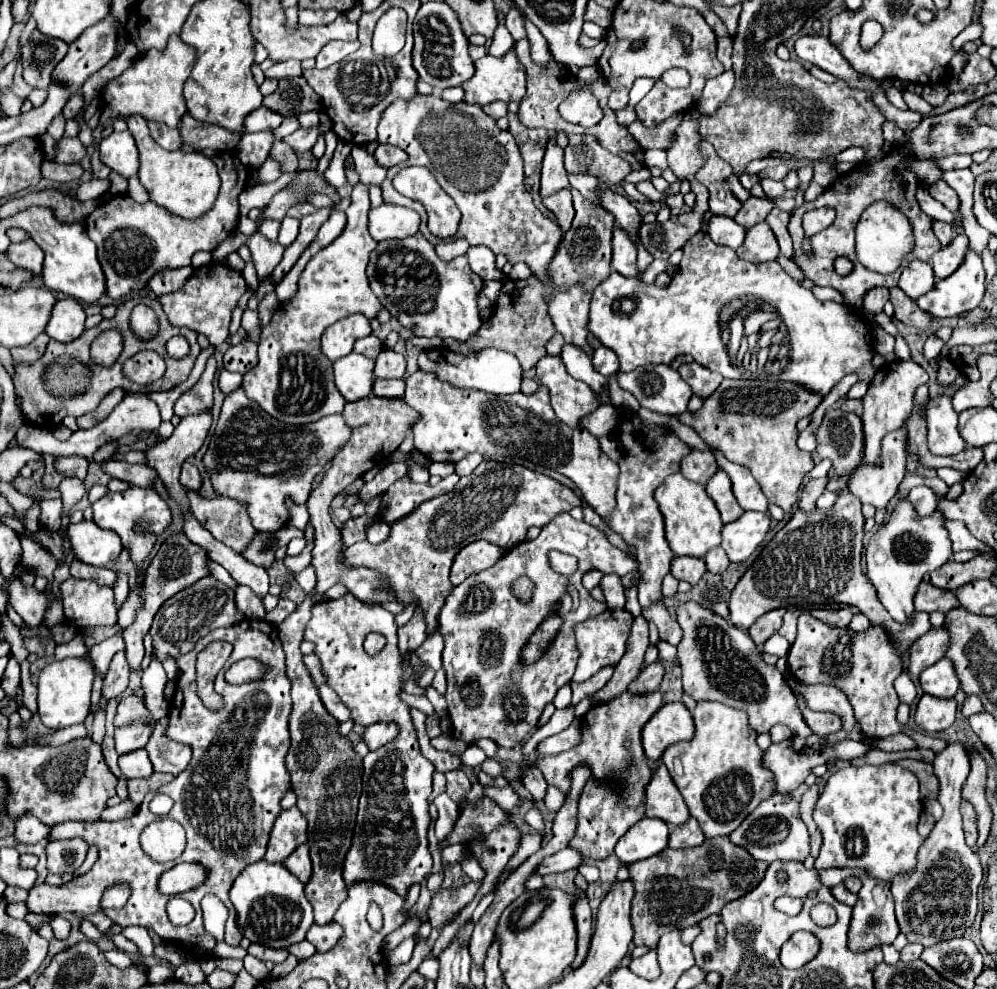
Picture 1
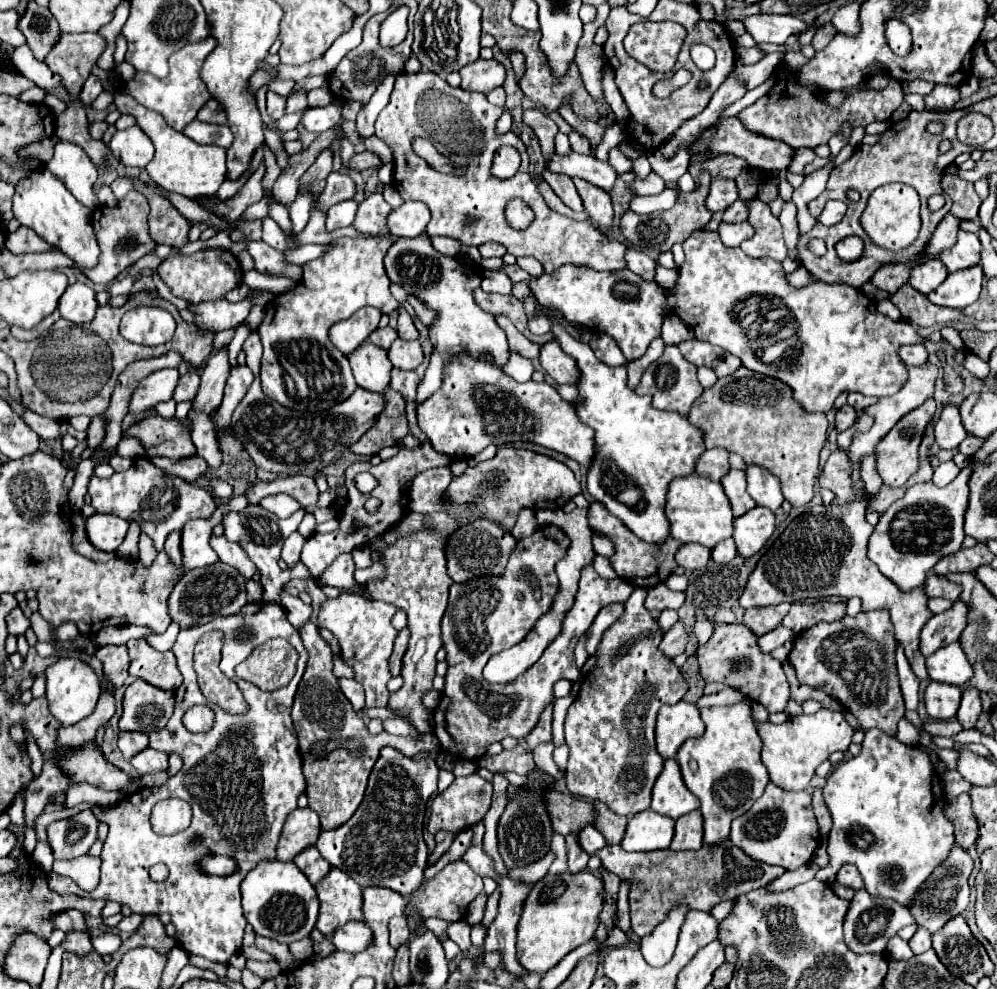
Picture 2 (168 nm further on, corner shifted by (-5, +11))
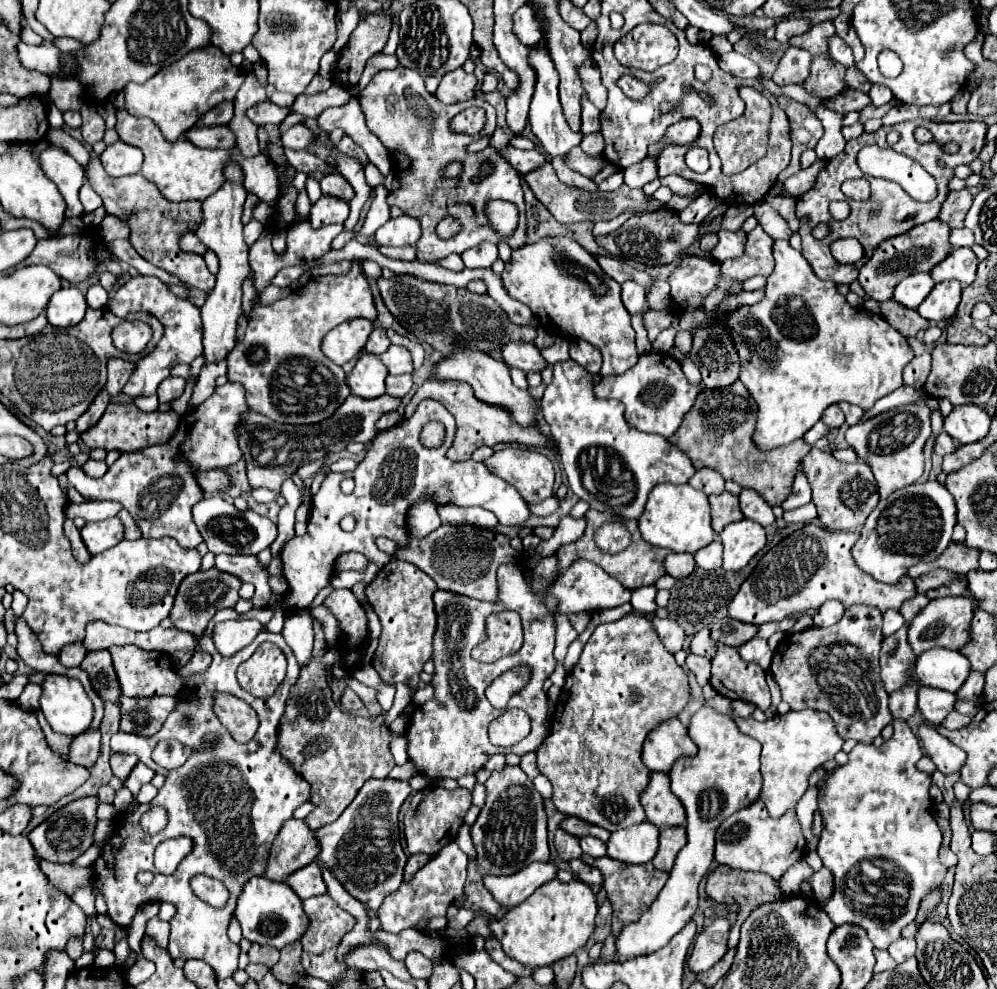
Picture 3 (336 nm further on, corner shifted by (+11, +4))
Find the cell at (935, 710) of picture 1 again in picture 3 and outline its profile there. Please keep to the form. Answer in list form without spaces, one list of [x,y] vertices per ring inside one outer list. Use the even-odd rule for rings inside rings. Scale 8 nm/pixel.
[[[920,687],[918,689],[918,709],[922,717],[934,725],[940,725],[944,717],[954,709],[956,695],[932,687]]]

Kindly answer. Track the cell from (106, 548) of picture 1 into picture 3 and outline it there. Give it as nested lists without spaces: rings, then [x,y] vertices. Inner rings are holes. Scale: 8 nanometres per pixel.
[[[110,517],[98,523],[86,523],[80,533],[88,551],[92,555],[98,555],[124,539],[124,525],[118,517]]]

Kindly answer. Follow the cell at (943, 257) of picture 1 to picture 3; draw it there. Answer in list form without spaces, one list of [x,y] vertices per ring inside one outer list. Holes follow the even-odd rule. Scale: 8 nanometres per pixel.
[[[956,247],[944,259],[944,263],[940,263],[940,265],[936,265],[936,269],[932,269],[930,275],[936,283],[946,281],[946,279],[956,279],[962,285],[970,285],[976,277],[976,267],[978,267],[978,259],[976,259],[974,251]]]

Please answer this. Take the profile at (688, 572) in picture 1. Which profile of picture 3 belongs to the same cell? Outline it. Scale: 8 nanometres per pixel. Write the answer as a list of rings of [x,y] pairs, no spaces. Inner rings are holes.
[[[670,553],[664,559],[664,567],[666,567],[666,573],[672,575],[674,579],[684,579],[694,571],[696,563],[694,563],[694,557],[688,553]]]

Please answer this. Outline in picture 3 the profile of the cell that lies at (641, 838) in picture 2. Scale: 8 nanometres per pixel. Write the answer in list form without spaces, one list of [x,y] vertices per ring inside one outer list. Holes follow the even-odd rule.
[[[648,821],[618,829],[608,841],[608,857],[624,863],[650,863],[658,851],[660,829]]]

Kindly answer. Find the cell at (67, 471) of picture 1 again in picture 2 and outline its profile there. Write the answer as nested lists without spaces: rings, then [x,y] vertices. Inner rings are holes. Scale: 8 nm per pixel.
[[[94,418],[90,422],[90,428],[88,428],[88,434],[86,434],[86,444],[90,450],[94,450],[104,438],[104,424],[102,424],[102,418]]]

